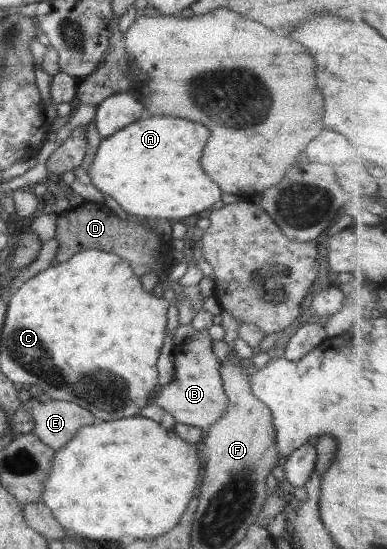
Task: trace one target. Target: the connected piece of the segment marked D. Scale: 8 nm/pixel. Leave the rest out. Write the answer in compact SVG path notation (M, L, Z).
M78 200L78 204L71 206L71 209L63 211L63 213L57 214L58 221L56 227L55 238L59 242L59 247L57 249L55 260L60 264L67 261L73 254L79 253L86 249L100 249L109 253L114 253L121 258L129 262L129 266L135 275L139 278L142 277L144 273L167 273L173 267L173 257L171 257L171 252L174 250L171 246L169 240L163 239L159 233L155 233L152 228L143 229L139 225L127 225L125 221L121 221L119 217L115 217L111 213L111 209L107 209L103 203L93 203L88 200Z

